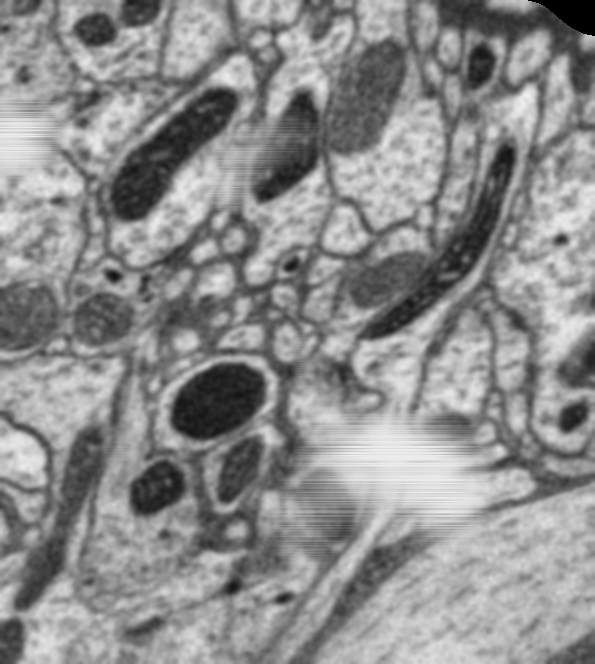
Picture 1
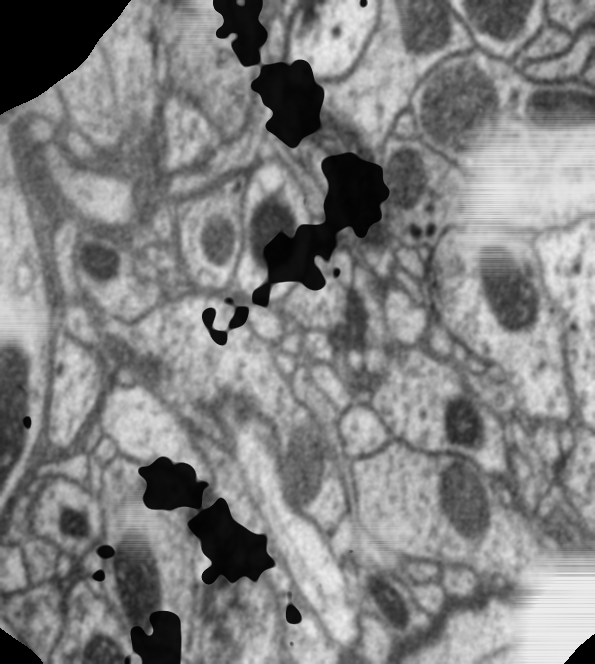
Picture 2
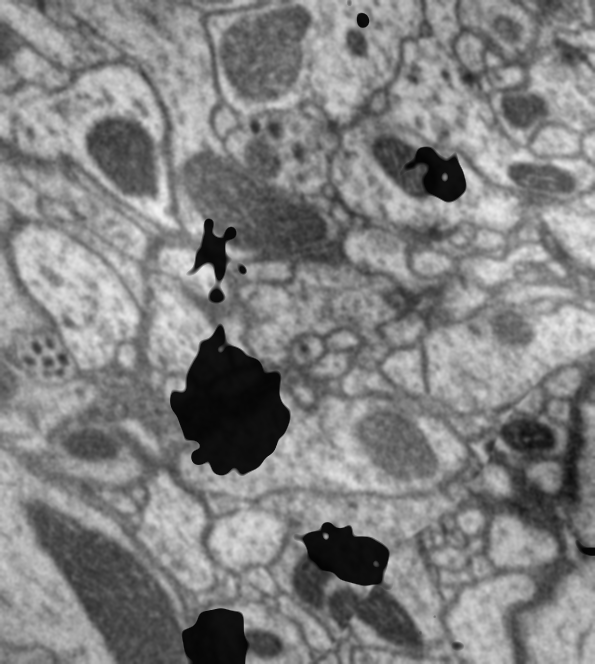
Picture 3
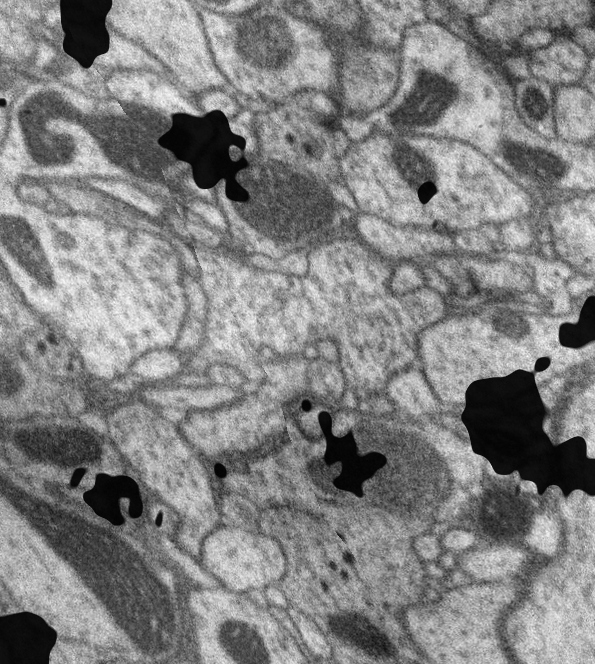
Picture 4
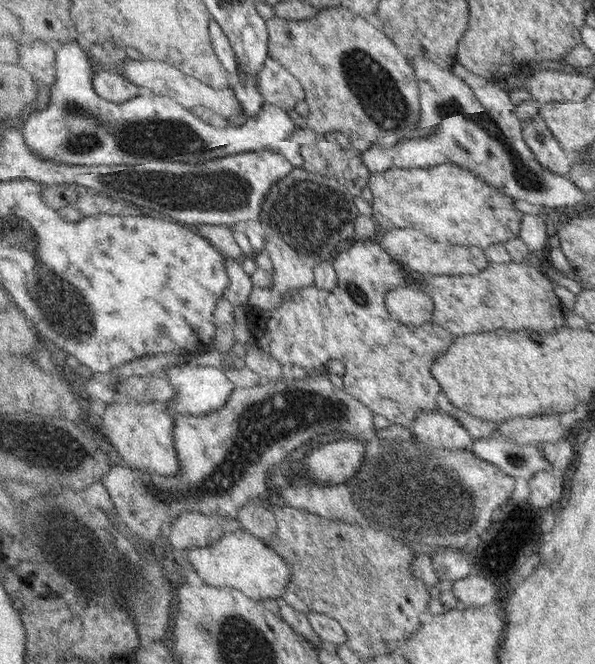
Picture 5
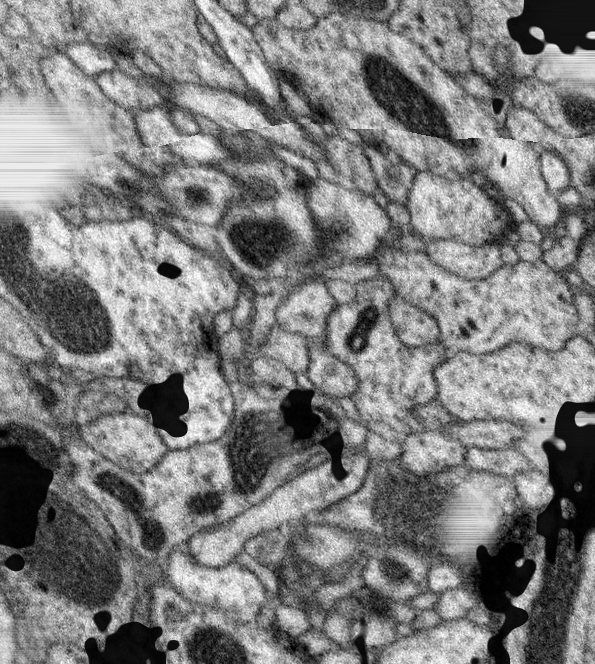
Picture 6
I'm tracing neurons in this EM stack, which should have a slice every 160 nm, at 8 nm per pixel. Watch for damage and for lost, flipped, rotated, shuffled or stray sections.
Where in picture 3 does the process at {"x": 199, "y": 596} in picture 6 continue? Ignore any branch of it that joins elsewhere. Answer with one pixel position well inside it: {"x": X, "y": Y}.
{"x": 248, "y": 538}

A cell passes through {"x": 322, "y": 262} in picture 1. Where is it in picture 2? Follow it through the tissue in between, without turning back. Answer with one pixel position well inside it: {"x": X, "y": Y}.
{"x": 337, "y": 392}

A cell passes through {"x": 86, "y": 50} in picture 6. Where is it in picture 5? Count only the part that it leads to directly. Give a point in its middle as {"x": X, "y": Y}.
{"x": 75, "y": 128}

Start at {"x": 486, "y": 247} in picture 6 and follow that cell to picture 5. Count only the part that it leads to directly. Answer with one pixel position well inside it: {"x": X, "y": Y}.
{"x": 418, "y": 254}

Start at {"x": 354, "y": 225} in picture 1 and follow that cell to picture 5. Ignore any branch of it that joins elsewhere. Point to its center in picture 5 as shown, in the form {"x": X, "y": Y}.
{"x": 442, "y": 430}

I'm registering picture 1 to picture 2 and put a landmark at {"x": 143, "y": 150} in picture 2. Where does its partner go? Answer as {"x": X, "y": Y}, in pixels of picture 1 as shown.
{"x": 226, "y": 556}

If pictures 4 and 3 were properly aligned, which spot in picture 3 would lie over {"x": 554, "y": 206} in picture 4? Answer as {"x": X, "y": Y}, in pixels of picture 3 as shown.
{"x": 541, "y": 217}

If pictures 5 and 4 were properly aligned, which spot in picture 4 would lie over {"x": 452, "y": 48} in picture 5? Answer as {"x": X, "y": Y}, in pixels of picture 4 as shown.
{"x": 465, "y": 26}

